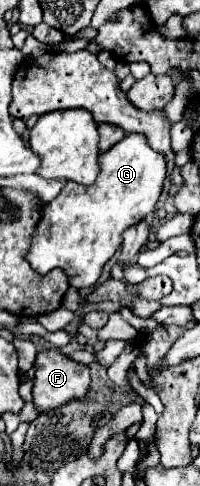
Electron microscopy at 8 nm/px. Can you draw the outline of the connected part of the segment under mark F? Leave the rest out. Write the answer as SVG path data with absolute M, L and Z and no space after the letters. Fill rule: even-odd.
M57 348L53 350L43 350L37 352L37 360L35 360L35 384L33 384L33 402L37 406L39 412L49 412L53 408L59 408L63 404L69 404L73 400L85 400L89 394L89 386L91 386L91 376L89 376L89 368L85 364L79 364L71 358L67 358L65 354L61 354Z

